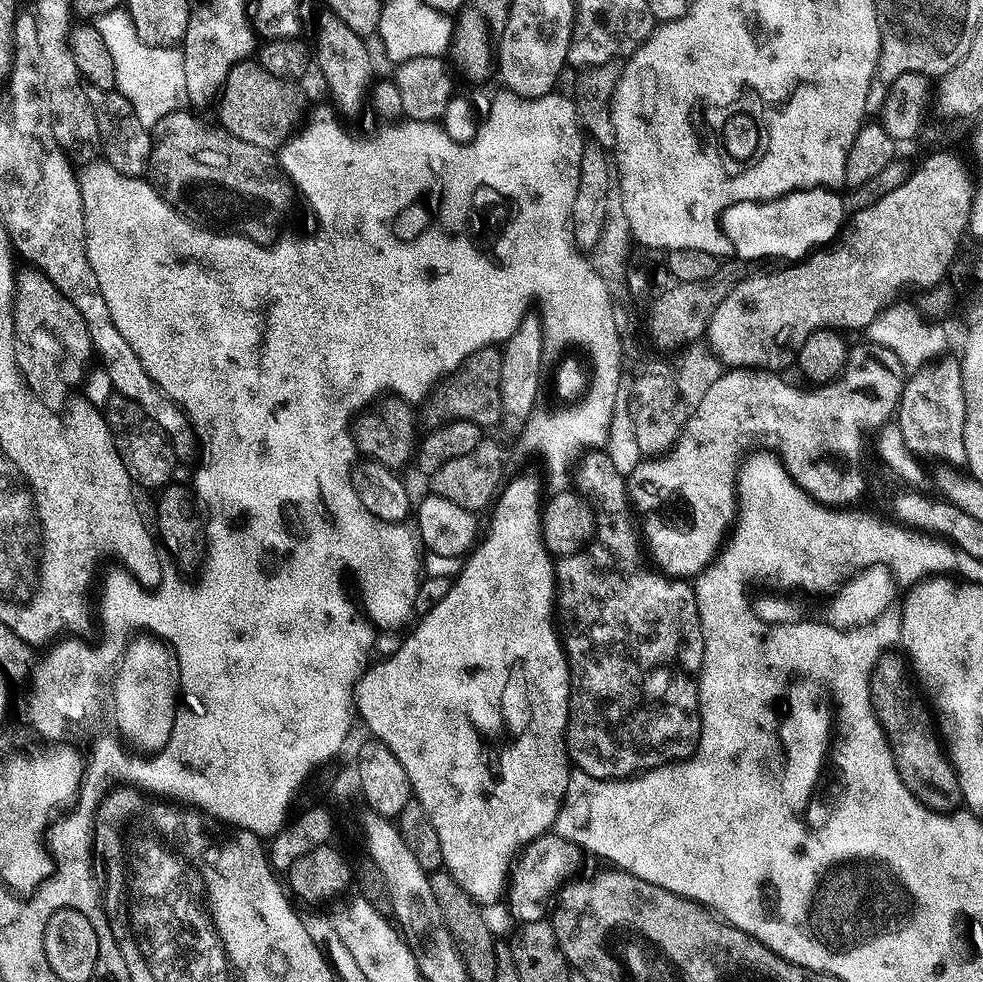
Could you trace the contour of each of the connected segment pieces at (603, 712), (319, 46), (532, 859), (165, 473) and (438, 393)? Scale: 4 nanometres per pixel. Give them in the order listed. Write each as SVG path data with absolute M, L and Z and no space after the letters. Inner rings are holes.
M592 450L580 464L576 472L577 489L582 490L593 509L598 510L596 516L595 539L604 540L604 548L608 553L595 553L594 560L599 567L596 572L600 575L600 584L576 584L576 560L569 560L567 556L561 556L554 564L555 595L554 595L554 620L558 625L558 637L564 649L564 657L568 660L568 679L570 691L568 694L568 731L566 733L566 751L568 759L579 771L590 774L599 780L622 780L631 778L639 773L648 771L649 768L659 768L662 764L671 764L677 758L689 755L694 741L700 734L700 713L698 711L698 684L697 680L704 657L702 634L700 633L700 619L696 606L696 594L693 585L684 578L669 578L659 571L643 572L640 569L640 552L642 556L642 544L638 539L638 528L632 525L628 517L630 513L630 501L628 498L628 486L625 473L616 469L616 464L604 450Z
M324 10L321 13L320 29L316 32L316 48L314 44L314 64L317 69L320 67L320 76L332 95L331 103L341 113L344 111L346 115L352 116L359 110L363 100L365 103L366 93L374 80L372 56L368 53L369 41L350 30L350 26L346 26L346 22L342 22L342 18L338 18L332 12Z
M545 834L524 845L510 872L510 896L512 892L512 912L520 922L543 921L546 912L540 909L548 899L560 892L565 884L577 875L582 852L568 840L558 835Z
M119 394L113 395L113 400L106 409L106 419L112 428L114 443L120 450L120 457L132 475L133 485L161 490L173 483L178 465L178 457L171 441L162 429L150 419L140 408L138 402Z
M493 346L483 348L470 358L462 367L456 369L451 376L432 389L427 400L423 401L419 409L420 416L428 423L429 429L439 428L442 424L449 424L455 420L474 422L482 430L492 428L505 415L502 410L502 394L500 383L502 382L502 358L501 349Z

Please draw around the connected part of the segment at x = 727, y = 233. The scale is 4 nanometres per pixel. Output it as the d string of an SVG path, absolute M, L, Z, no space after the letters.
M803 188L787 192L776 200L749 202L735 213L736 220L723 221L723 239L728 239L736 251L733 253L747 262L764 260L767 256L781 256L784 262L799 261L813 250L831 245L839 237L846 223L840 194L830 188Z

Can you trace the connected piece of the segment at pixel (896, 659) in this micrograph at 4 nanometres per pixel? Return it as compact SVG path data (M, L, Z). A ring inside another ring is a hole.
M889 650L878 658L869 684L872 710L880 723L880 729L884 731L885 739L888 740L888 749L892 751L892 762L906 790L929 811L951 814L962 804L956 769L946 755L941 737L934 727L933 717L917 685L911 679L908 681L904 677L904 668L906 672L906 660L899 651Z

